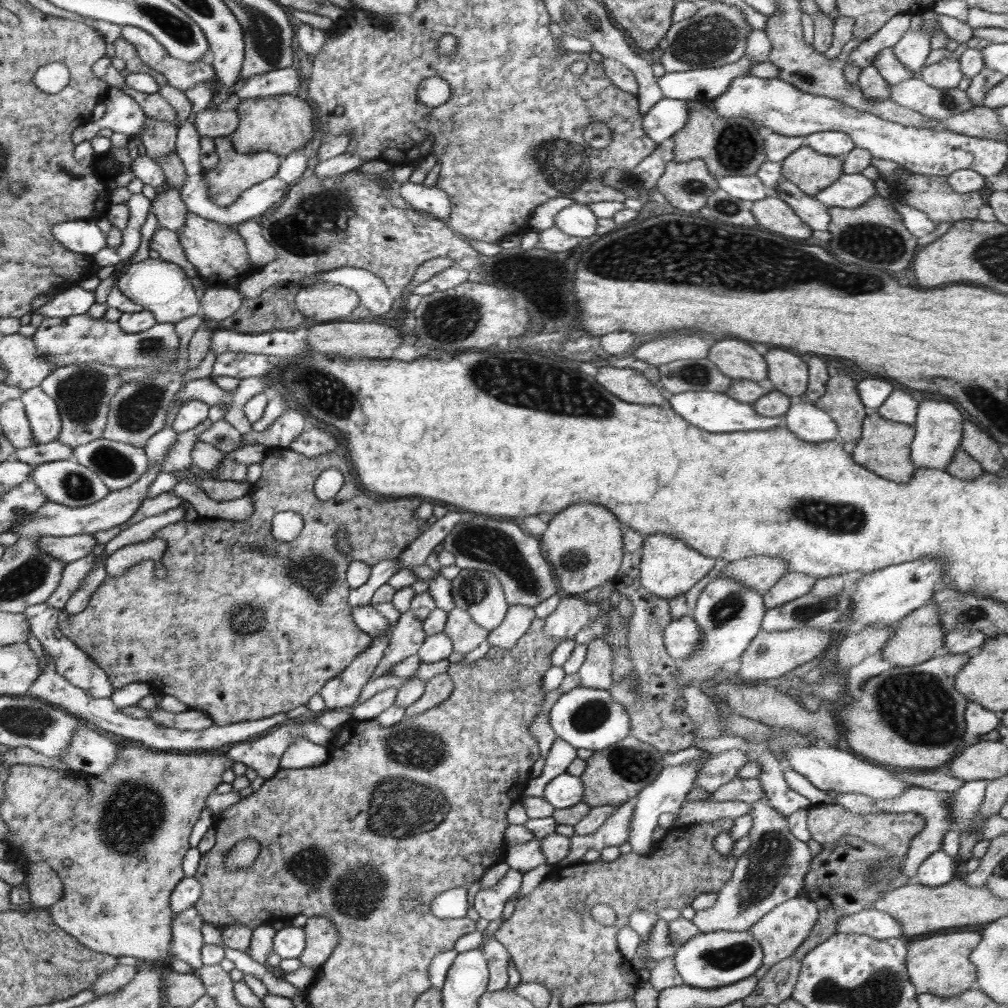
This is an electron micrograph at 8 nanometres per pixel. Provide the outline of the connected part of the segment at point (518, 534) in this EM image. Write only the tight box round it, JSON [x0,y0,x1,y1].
[442,515,561,607]

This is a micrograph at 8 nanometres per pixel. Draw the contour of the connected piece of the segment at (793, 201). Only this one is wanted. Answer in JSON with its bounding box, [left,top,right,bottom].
[772,178,830,230]

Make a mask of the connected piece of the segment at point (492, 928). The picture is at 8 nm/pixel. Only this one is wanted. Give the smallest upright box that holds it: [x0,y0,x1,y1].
[481,916,511,991]

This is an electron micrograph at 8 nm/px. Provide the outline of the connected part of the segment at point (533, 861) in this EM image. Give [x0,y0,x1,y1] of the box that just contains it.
[503,839,546,874]

